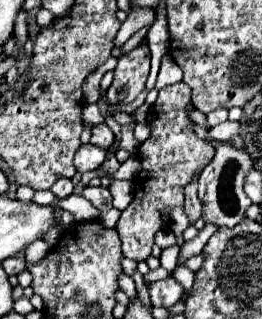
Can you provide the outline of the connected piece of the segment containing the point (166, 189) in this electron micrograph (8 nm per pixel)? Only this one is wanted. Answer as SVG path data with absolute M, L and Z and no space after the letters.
M183 82L159 90L159 98L155 102L155 118L151 120L153 134L139 146L137 152L143 170L135 174L133 180L135 198L117 222L123 254L135 262L149 258L155 232L169 226L169 214L173 208L183 206L183 188L191 182L195 172L207 166L215 156L215 148L193 132L193 122L189 120L191 108L191 90Z

